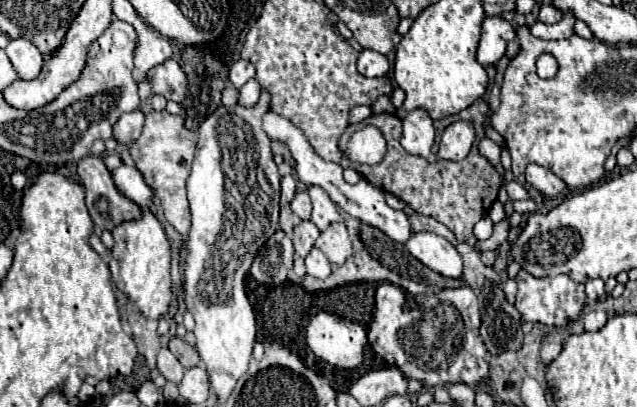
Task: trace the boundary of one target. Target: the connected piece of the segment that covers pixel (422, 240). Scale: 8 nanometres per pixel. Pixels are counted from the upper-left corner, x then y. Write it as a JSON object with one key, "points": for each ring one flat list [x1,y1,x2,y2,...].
{"points":[[415,233,413,239,405,243,409,253,419,259,429,269,441,273,443,277,459,279,463,271,463,259,457,249,435,233]]}

